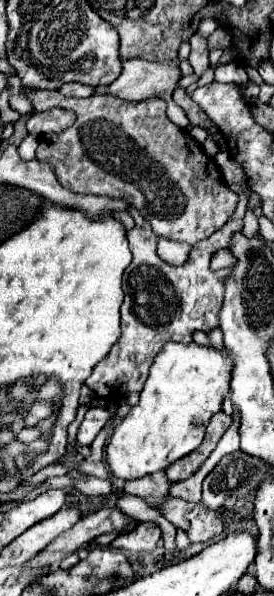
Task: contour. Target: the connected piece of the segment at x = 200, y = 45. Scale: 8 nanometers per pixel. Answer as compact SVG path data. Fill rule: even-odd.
M195 32L189 39L190 55L189 62L194 70L194 75L201 77L209 67L209 52L207 49L207 38Z

